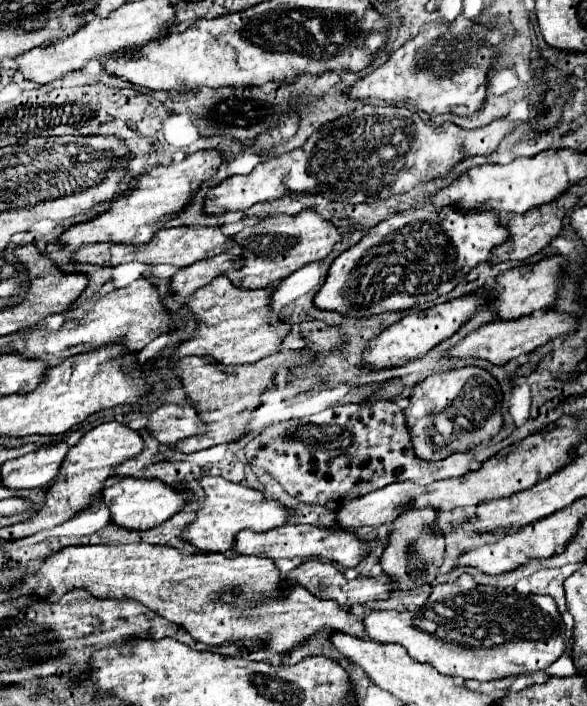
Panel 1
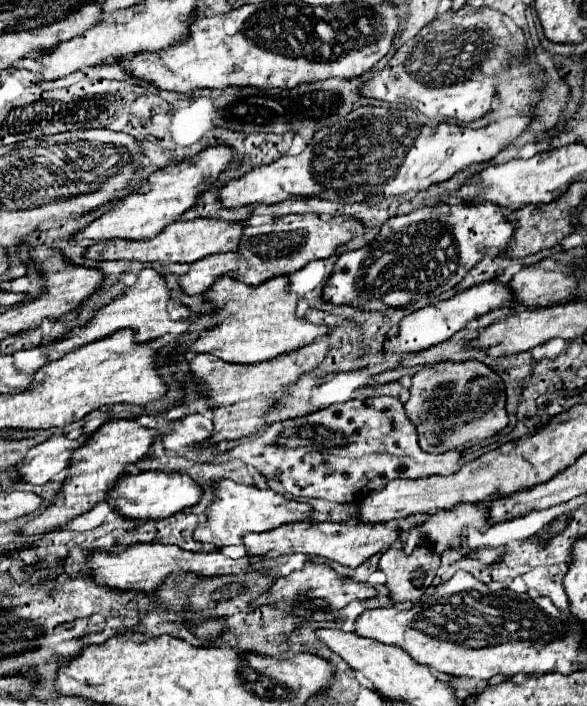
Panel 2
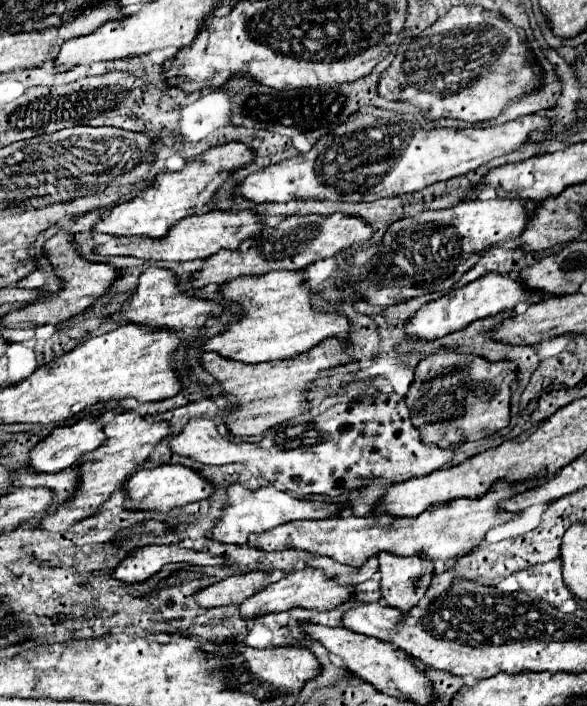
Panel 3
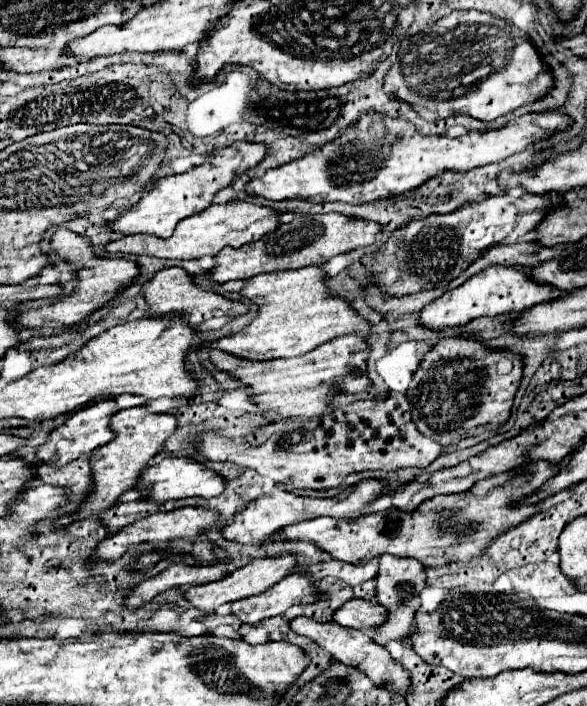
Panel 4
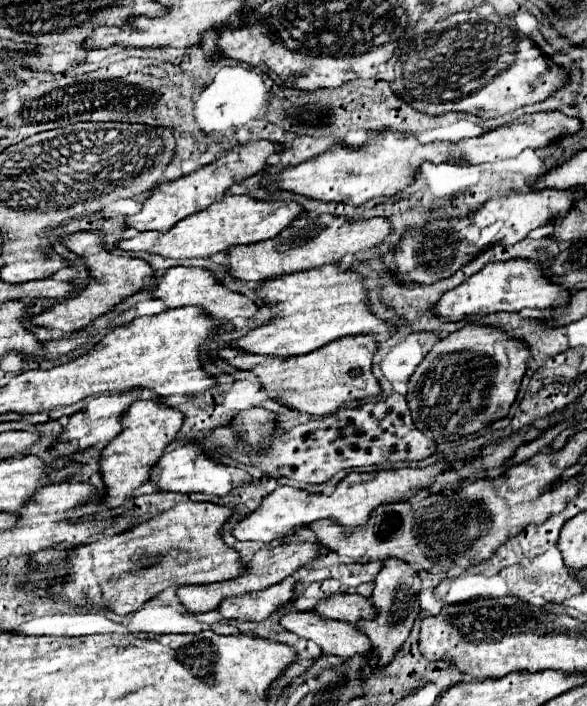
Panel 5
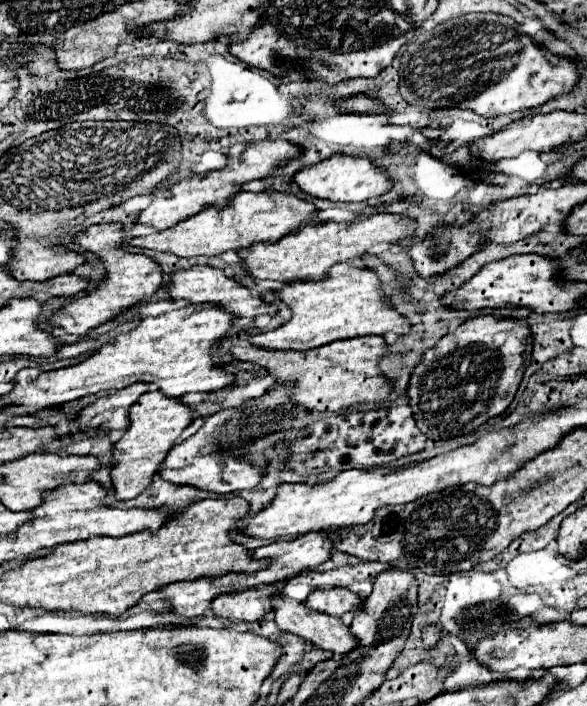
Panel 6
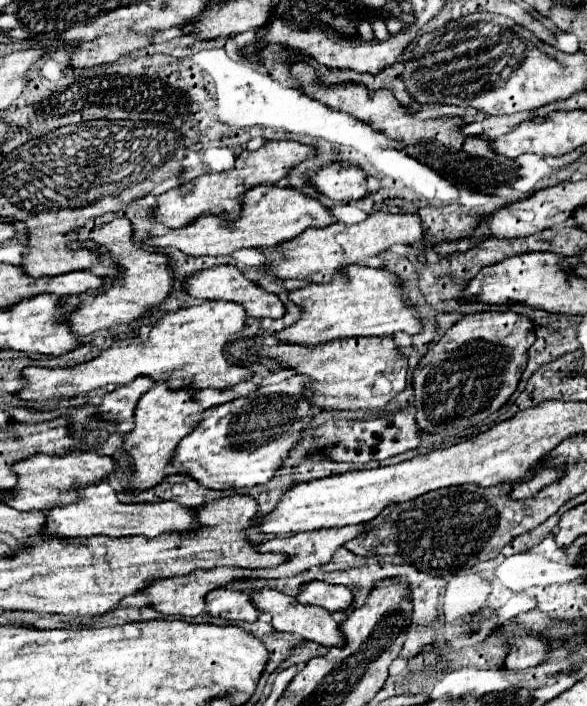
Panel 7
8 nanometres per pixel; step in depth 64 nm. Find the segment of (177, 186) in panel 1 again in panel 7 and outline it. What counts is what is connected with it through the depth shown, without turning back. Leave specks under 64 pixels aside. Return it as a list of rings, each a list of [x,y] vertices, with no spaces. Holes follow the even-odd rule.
[[[272,140],[258,150],[244,150],[236,158],[230,170],[202,174],[182,184],[180,190],[168,190],[160,194],[154,206],[154,216],[158,218],[158,222],[162,222],[168,228],[184,228],[204,214],[212,214],[222,220],[236,220],[242,214],[242,202],[248,190],[260,184],[278,184],[280,180],[288,176],[288,172],[294,166],[314,156],[316,156],[316,150],[312,146],[302,142],[292,142],[292,140]]]

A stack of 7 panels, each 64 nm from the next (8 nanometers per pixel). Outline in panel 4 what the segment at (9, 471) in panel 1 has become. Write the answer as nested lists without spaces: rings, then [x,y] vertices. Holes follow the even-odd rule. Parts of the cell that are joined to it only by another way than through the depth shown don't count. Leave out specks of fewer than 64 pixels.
[[[108,398],[108,400],[100,400],[94,402],[78,412],[74,412],[62,426],[54,428],[52,434],[48,436],[48,440],[38,448],[38,462],[46,462],[46,464],[56,464],[56,466],[64,466],[68,462],[72,462],[78,456],[86,456],[92,450],[108,444],[114,438],[114,432],[110,428],[112,416],[116,408],[116,400]]]

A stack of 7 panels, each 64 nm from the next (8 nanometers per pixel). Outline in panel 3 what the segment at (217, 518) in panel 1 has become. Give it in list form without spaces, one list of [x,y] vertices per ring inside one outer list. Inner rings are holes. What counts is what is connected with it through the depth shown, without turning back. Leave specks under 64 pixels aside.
[[[234,484],[228,490],[228,502],[224,506],[224,512],[208,536],[220,542],[226,542],[226,544],[248,544],[250,536],[264,534],[280,524],[286,524],[292,520],[316,520],[316,518],[330,518],[330,516],[336,516],[336,504],[332,502],[294,498],[288,492],[276,490],[274,486],[262,488],[258,492],[250,492]]]

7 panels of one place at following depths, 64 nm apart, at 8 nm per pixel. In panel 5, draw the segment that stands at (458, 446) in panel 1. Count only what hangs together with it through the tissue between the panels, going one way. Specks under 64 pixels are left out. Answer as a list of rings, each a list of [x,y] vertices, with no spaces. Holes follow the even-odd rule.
[[[466,324],[438,340],[408,380],[406,398],[416,428],[434,442],[448,442],[504,418],[518,394],[528,358],[524,340],[492,324]]]

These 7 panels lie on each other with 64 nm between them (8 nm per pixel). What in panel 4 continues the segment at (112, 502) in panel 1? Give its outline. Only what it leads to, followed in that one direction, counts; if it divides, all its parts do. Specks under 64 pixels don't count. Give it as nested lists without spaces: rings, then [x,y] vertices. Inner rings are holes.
[[[166,456],[160,464],[146,468],[144,476],[140,476],[140,484],[138,484],[138,488],[142,490],[142,496],[154,500],[156,504],[162,504],[166,500],[186,498],[186,496],[212,498],[212,496],[222,494],[226,490],[226,486],[228,486],[228,480],[224,476],[220,476],[218,472],[206,468],[202,462],[188,458],[188,456]]]

